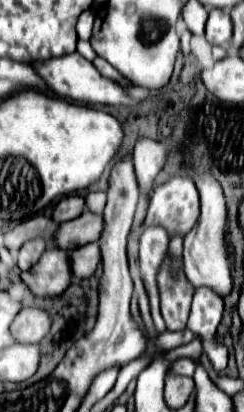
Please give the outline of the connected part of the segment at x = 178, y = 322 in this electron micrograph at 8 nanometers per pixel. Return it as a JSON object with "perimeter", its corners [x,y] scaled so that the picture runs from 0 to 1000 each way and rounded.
{"perimeter":[[[680,626],[648,665],[656,748],[664,748],[664,767],[689,801],[754,801],[770,782],[795,699],[770,689],[754,655],[730,660],[730,675],[697,675],[689,646],[697,646],[697,631]]]}

